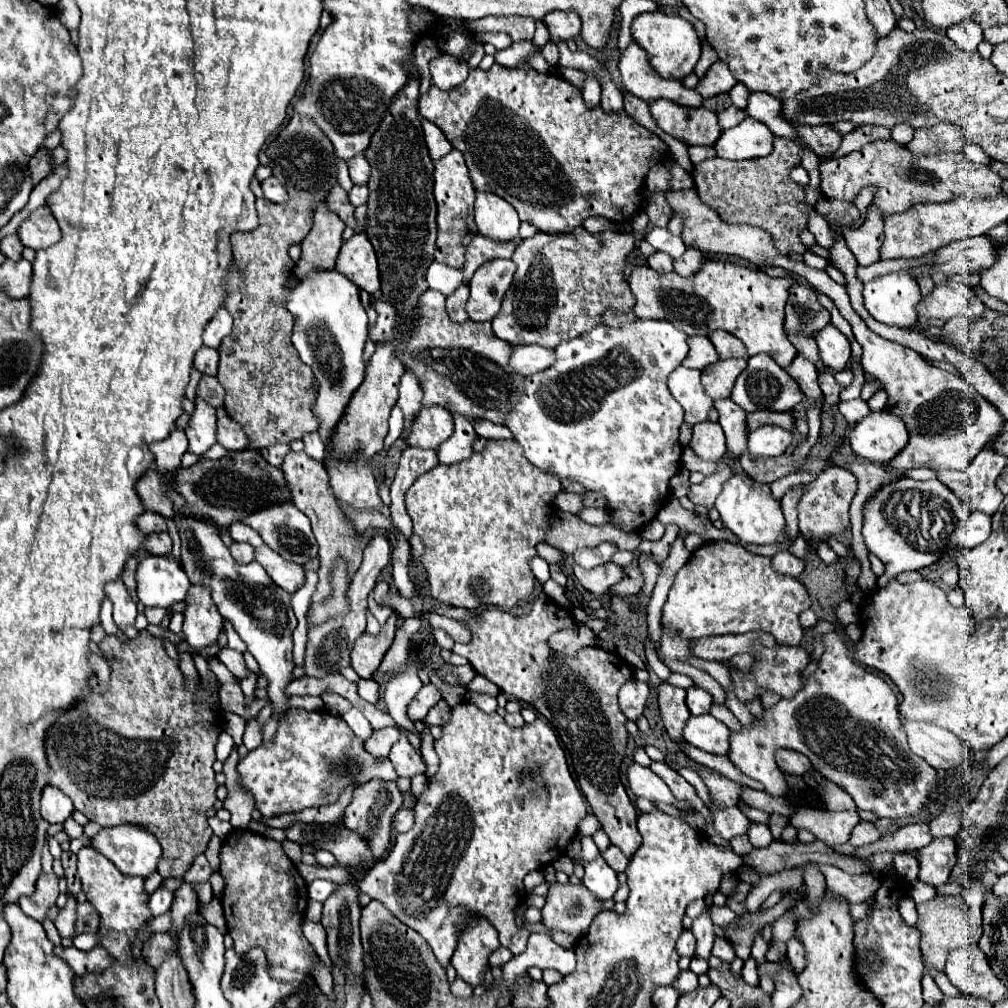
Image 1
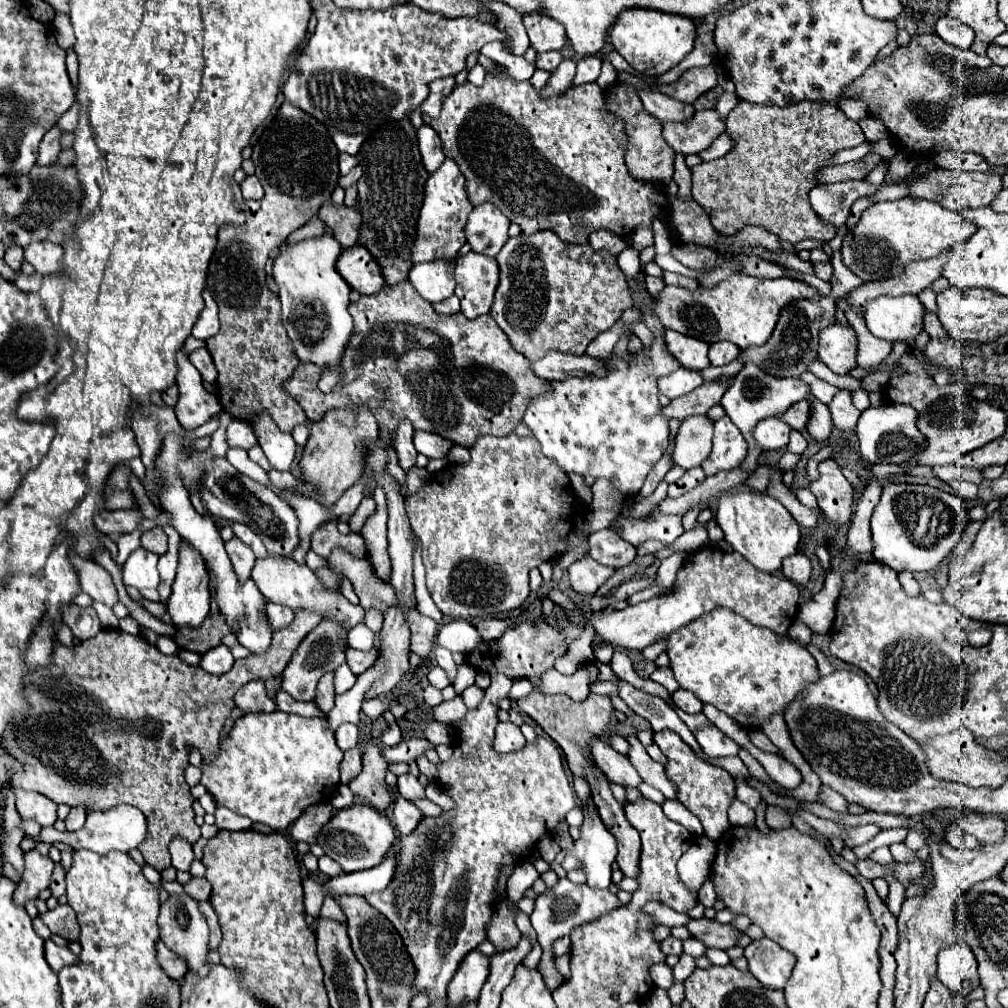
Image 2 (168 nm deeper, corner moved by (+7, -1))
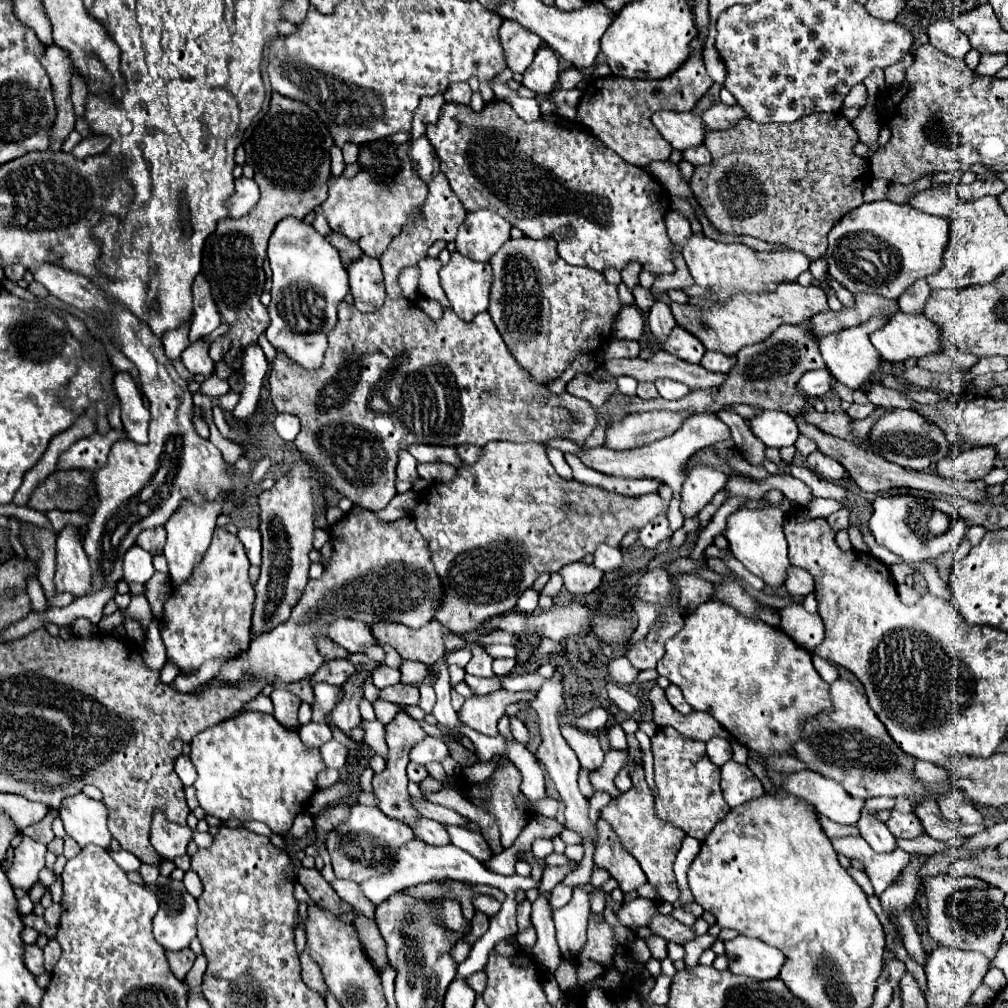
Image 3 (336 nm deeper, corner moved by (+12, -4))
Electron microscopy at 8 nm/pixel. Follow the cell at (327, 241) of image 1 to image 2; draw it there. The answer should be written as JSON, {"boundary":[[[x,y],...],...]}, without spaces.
{"boundary":[[[313,217],[309,223],[305,223],[301,229],[297,229],[293,235],[287,237],[289,243],[297,243],[297,241],[303,241],[307,237],[319,237],[325,233],[325,223],[319,219],[319,217]]]}

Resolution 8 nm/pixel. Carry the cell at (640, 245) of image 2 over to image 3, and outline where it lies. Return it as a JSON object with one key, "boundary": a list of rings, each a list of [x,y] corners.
{"boundary":[[[630,260],[624,268],[622,268],[622,280],[626,282],[626,286],[632,290],[638,284],[638,274],[642,270],[642,264],[636,260]]]}

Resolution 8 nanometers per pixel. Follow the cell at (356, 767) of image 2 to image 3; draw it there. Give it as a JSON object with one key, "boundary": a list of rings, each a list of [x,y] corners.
{"boundary":[[[326,768],[324,772],[320,772],[318,776],[318,788],[328,788],[332,786],[334,782],[340,780],[340,770],[334,770],[334,768]]]}

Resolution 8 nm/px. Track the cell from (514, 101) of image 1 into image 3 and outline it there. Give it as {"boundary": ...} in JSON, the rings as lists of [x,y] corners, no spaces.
{"boundary":[[[492,100],[486,102],[484,108],[480,112],[472,110],[470,106],[464,104],[454,104],[454,102],[446,102],[440,110],[440,118],[436,124],[428,124],[426,126],[426,136],[432,142],[440,162],[442,162],[442,172],[448,176],[452,190],[456,192],[456,196],[460,198],[460,202],[464,204],[464,208],[468,212],[474,212],[476,208],[488,208],[498,212],[500,216],[504,216],[512,226],[520,228],[526,236],[530,238],[554,238],[558,242],[558,254],[568,262],[568,264],[576,264],[576,266],[590,266],[598,272],[602,272],[606,266],[616,266],[616,268],[624,268],[624,264],[628,260],[638,260],[644,268],[652,270],[656,276],[660,274],[670,274],[676,270],[674,262],[672,262],[672,242],[666,234],[666,226],[664,226],[664,214],[668,212],[668,196],[662,184],[658,184],[646,170],[636,168],[626,164],[624,160],[620,160],[620,156],[616,152],[612,152],[610,148],[602,148],[594,142],[594,136],[584,130],[582,124],[578,122],[570,122],[560,118],[558,114],[542,114],[538,120],[534,122],[526,122],[522,120],[504,100]]]}

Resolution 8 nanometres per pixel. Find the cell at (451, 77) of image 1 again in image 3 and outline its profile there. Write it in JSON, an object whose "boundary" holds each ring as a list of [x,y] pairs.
{"boundary":[[[438,92],[436,96],[428,96],[424,100],[420,100],[420,106],[414,112],[414,120],[412,120],[412,138],[420,138],[424,136],[424,128],[426,124],[434,124],[438,120],[438,112],[444,104],[444,96],[442,92]]]}

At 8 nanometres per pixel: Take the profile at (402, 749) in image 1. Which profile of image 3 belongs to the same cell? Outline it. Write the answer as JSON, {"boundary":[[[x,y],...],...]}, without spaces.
{"boundary":[[[410,798],[410,804],[414,806],[414,810],[424,816],[424,818],[430,818],[430,820],[436,820],[440,824],[458,824],[458,826],[464,826],[466,824],[466,818],[456,814],[454,810],[448,810],[444,806],[438,806],[438,804],[432,804],[424,798]]]}

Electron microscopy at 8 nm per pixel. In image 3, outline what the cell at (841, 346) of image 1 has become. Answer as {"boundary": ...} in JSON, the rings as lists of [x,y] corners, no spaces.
{"boundary":[[[876,316],[876,320],[868,320],[868,324],[860,324],[860,326],[854,326],[854,328],[846,328],[846,330],[822,336],[822,340],[820,340],[820,354],[822,354],[824,362],[826,362],[828,372],[838,382],[842,382],[844,386],[848,386],[850,390],[858,390],[878,370],[878,366],[880,366],[880,354],[872,348],[868,336],[876,328],[880,328],[880,324],[886,318],[888,316]]]}

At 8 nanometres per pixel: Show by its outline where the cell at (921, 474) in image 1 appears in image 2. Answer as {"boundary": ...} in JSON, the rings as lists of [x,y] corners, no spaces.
{"boundary":[[[954,465],[933,467],[933,473],[946,483],[954,479],[960,479],[962,475],[961,469]]]}

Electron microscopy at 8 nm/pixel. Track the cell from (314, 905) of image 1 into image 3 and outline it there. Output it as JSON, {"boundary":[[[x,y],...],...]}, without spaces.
{"boundary":[[[304,950],[304,952],[300,954],[300,962],[302,962],[302,978],[304,978],[304,982],[306,982],[310,988],[314,988],[316,992],[320,992],[320,994],[324,996],[324,994],[326,994],[326,984],[324,984],[322,970],[320,970],[320,966],[316,964],[316,960]]]}

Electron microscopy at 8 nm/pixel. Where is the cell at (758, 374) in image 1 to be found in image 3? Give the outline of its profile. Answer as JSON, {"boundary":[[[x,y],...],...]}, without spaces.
{"boundary":[[[812,370],[804,372],[796,386],[804,396],[814,398],[814,396],[824,396],[830,390],[830,382],[832,376],[828,376],[828,370]]]}

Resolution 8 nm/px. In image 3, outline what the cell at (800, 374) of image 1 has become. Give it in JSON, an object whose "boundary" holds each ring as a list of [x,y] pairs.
{"boundary":[[[800,434],[800,438],[796,440],[796,450],[800,450],[804,456],[808,456],[808,454],[812,454],[812,452],[816,452],[818,450],[818,444],[812,440],[812,438],[808,438],[808,436],[802,436]]]}

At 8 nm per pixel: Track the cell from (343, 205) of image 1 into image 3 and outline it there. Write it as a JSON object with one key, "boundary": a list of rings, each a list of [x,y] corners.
{"boundary":[[[330,232],[330,234],[326,234],[326,240],[332,246],[336,246],[336,250],[340,252],[340,258],[342,258],[342,264],[344,266],[348,266],[352,260],[356,260],[356,256],[362,256],[360,246],[356,242],[352,242],[350,238],[346,238],[346,236],[340,236],[336,232]]]}

